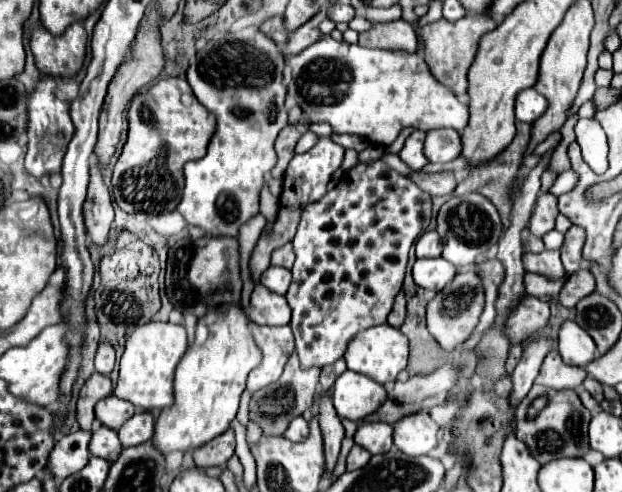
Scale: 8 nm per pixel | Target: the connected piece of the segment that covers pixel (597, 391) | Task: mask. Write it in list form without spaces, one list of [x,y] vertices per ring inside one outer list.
[[[591,376],[583,382],[583,386],[585,386],[585,390],[597,400],[597,402],[601,402],[603,400],[603,390],[601,390],[601,384],[597,382],[597,380],[593,380]]]

